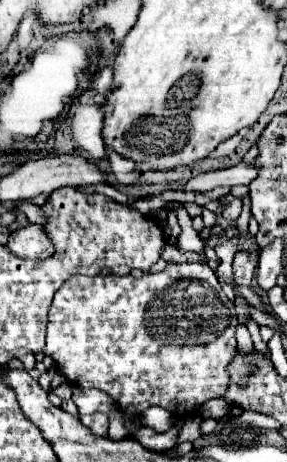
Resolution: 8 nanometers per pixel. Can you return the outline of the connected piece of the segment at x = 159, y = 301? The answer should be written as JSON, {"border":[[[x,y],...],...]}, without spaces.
{"border":[[[168,262],[166,270],[158,274],[144,274],[142,278],[134,276],[82,276],[82,274],[72,274],[56,292],[50,314],[48,314],[48,334],[46,334],[46,346],[44,354],[50,356],[58,368],[60,374],[64,374],[74,386],[78,388],[98,388],[106,394],[110,394],[124,412],[128,414],[142,414],[150,406],[160,406],[174,416],[184,416],[190,412],[198,412],[198,408],[212,398],[220,398],[224,390],[228,388],[228,372],[226,366],[232,360],[232,354],[236,354],[236,338],[234,338],[234,328],[238,324],[238,316],[234,310],[234,302],[226,298],[222,292],[222,286],[214,274],[214,270],[208,264],[200,262],[186,262],[186,264],[172,264]]]}

